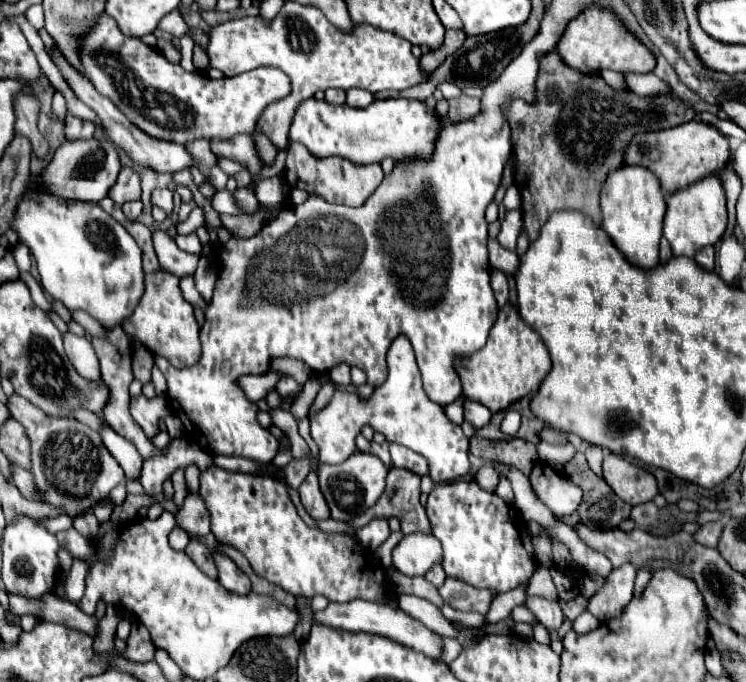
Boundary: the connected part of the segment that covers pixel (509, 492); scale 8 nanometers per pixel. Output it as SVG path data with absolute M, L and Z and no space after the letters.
M499 475L500 481L495 490L495 493L502 498L506 503L512 504L514 501L514 492L509 480L503 476Z

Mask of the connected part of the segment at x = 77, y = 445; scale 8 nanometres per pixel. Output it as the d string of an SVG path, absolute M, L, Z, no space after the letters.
M16 393L8 397L8 411L12 419L22 423L30 439L30 473L42 493L42 499L60 507L68 517L82 515L124 481L122 467L118 467L116 459L112 459L98 431L72 417L50 417Z

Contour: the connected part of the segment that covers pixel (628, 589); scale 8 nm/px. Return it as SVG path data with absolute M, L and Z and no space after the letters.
M626 563L618 569L614 569L606 577L606 585L588 599L586 611L592 613L600 621L608 621L614 617L620 617L624 607L632 601L632 589L634 589L636 569L634 565Z

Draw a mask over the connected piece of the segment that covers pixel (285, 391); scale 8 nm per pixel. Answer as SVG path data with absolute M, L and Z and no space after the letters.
M282 375L280 381L278 381L278 385L276 385L276 391L282 397L286 397L286 395L300 395L302 385L296 383L296 379L292 379L290 375Z

